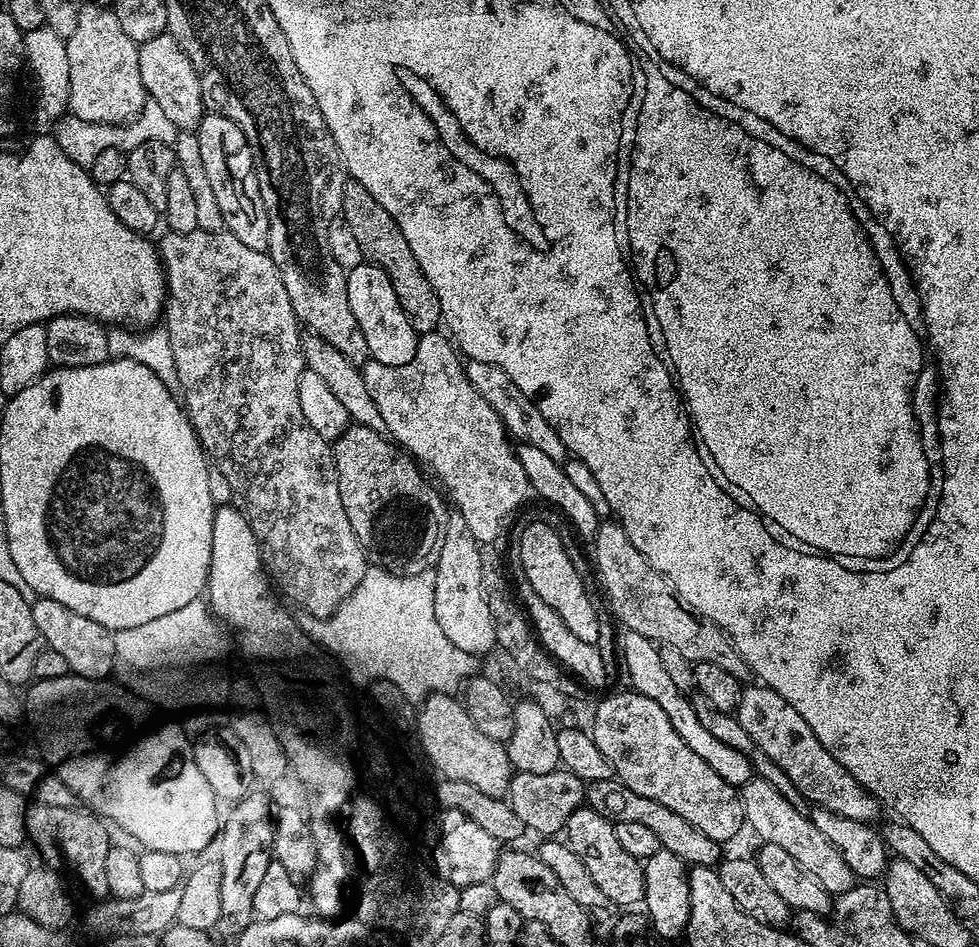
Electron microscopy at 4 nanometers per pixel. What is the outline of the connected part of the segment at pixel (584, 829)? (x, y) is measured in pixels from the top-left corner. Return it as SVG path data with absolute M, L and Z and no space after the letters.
M581 806L578 810L574 810L574 814L570 814L566 843L574 850L574 854L578 854L578 858L582 858L598 890L602 890L609 905L616 907L617 904L620 910L632 910L643 901L646 890L644 865L618 842L616 826L612 821L598 814L593 808Z

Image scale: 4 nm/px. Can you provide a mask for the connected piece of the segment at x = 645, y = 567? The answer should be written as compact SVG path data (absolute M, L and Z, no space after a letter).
M619 522L601 523L591 544L604 596L608 599L613 614L624 623L623 627L627 631L637 632L660 644L675 646L693 664L714 662L717 666L722 666L722 670L734 674L734 678L741 682L753 679L752 669L724 631L680 603L671 584L661 572L650 566L650 562L646 562L644 555L630 542Z

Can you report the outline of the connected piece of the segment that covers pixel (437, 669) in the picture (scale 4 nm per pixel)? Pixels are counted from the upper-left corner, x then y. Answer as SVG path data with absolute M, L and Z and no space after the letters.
M370 566L365 570L362 582L358 582L358 586L341 602L339 608L321 623L325 624L320 632L328 639L329 646L344 659L345 666L352 671L356 680L392 680L401 686L407 685L409 689L416 688L420 698L438 692L455 693L455 688L459 689L473 675L474 656L473 653L460 650L442 632L442 626L438 626L438 618L434 614L435 585L436 574L432 570L401 576L386 568Z

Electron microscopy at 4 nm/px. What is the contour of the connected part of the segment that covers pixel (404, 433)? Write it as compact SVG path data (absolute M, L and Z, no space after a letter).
M443 331L426 332L417 339L414 358L410 362L406 362L406 366L382 366L382 362L369 359L363 365L362 371L364 373L364 381L366 382L366 390L370 390L370 398L374 402L374 406L378 406L378 414L382 414L382 422L384 423L387 435L395 443L399 444L409 456L419 461L433 477L436 475L444 483L445 489L443 488L443 491L446 493L447 499L454 505L455 511L460 512L462 518L466 518L466 526L470 526L470 531L474 533L476 541L482 546L495 545L497 543L495 540L499 538L500 531L502 531L502 536L510 517L519 509L516 507L527 496L530 496L530 489L528 487L528 479L526 478L526 470L522 470L522 462L516 456L516 449L508 435L508 430L505 428L502 418L496 412L494 406L490 402L486 402L486 398L482 398L482 394L478 394L478 390L474 390L474 386L468 377L465 361L462 359L461 353L458 351L455 343Z

